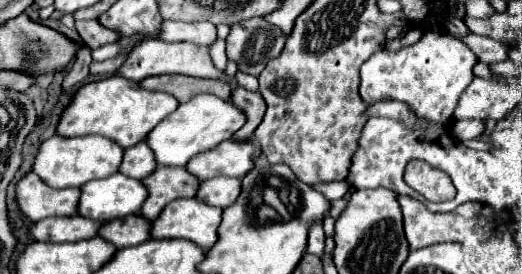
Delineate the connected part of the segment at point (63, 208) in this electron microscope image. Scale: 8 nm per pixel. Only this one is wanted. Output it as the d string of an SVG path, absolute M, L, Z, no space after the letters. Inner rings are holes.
M26 173L16 183L16 205L30 221L54 215L76 215L80 189L52 189L36 173Z

